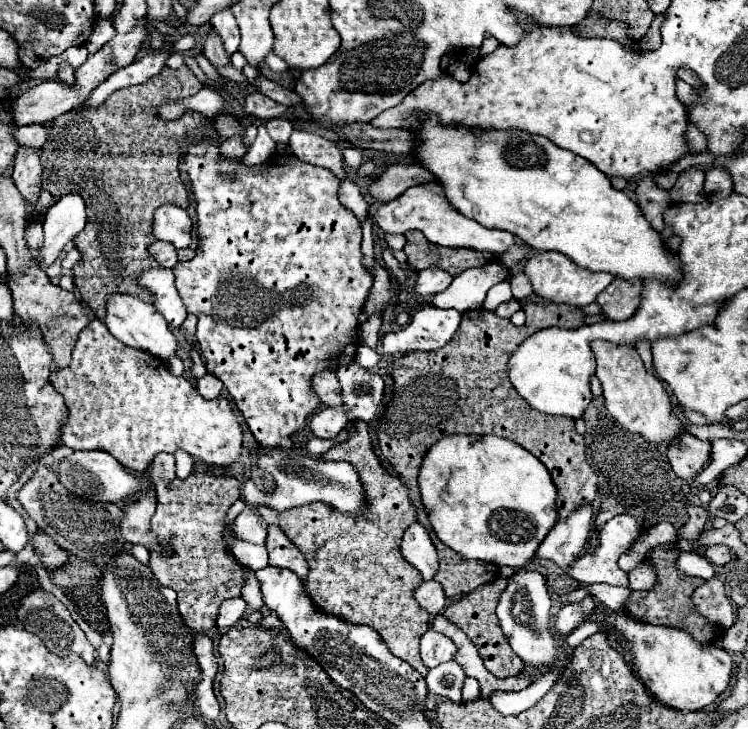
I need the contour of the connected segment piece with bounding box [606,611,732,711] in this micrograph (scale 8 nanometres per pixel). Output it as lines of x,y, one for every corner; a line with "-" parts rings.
610,613
606,623
616,633
616,639
630,643
636,677
644,687
666,707
676,711
700,711
714,703
714,695
724,693
732,677
732,657
714,645
702,645
682,629
666,625
636,623
626,613

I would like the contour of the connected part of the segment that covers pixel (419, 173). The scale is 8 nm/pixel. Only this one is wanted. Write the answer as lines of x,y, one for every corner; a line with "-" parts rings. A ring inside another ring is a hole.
416,163
410,165
390,165
386,167
386,171
372,183
372,187
368,189
368,193
380,201
392,201
394,197
398,197
402,191
406,191
408,187
420,185
420,183
428,183
434,181
434,177
430,175
430,171
422,169

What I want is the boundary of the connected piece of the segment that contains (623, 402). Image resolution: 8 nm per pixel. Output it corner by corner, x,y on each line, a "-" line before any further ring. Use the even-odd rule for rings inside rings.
592,341
590,347
596,355
596,377
600,379
602,393
604,393
604,405
606,405
608,413
624,429
628,429
632,433
640,433
646,441
650,441
654,445
664,445
666,447
666,433
672,435
672,443
674,443
674,439
678,439
678,435
682,433
680,421
670,411
670,397
664,391
664,385
660,383
660,379
656,379
652,373
648,373
644,369
644,363
642,363
640,355
636,353
636,349
632,345
616,345
616,343
610,343
610,341

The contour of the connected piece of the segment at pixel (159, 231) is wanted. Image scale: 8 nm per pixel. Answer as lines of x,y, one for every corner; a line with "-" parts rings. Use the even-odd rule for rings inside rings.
162,205
154,211
154,225
152,225
154,237
166,243
172,243
176,249
188,247
192,237
190,237
190,217
186,209
178,205

